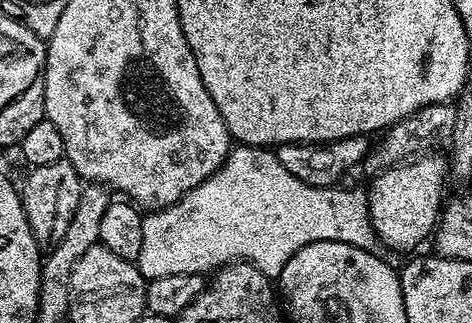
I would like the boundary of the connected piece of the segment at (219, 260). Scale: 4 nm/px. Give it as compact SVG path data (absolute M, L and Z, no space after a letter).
M257 146L231 147L221 168L216 169L207 180L200 182L175 204L151 211L143 219L144 243L136 261L138 272L151 281L168 278L168 274L206 274L206 271L209 273L228 264L245 262L255 264L265 276L276 278L284 270L288 258L312 242L344 242L366 252L374 252L380 241L370 222L366 192L342 187L317 188L300 182L300 178L280 166L273 151Z

